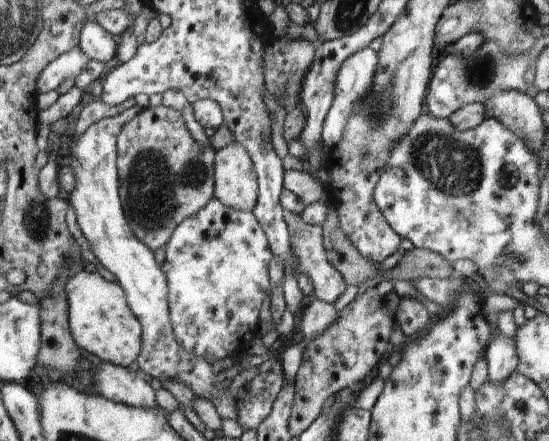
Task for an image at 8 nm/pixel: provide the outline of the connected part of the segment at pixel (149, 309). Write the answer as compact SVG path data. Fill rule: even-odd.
M134 105L115 117L99 120L92 123L79 137L70 142L69 157L64 160L72 167L75 176L75 187L69 192L69 201L76 213L81 231L90 245L92 254L98 258L100 264L109 270L116 278L117 283L125 289L128 306L139 320L142 327L142 348L138 355L138 366L140 370L150 378L176 379L182 384L187 384L196 397L207 398L212 401L216 407L216 412L221 418L240 419L240 410L238 410L238 396L230 396L228 393L228 384L219 383L214 386L215 374L212 373L212 364L205 358L198 357L194 352L186 352L184 348L176 342L173 335L172 325L169 319L168 289L166 284L166 275L160 265L154 258L154 250L140 242L134 233L130 230L120 202L118 167L117 159L117 136L122 126L130 122L142 108Z

